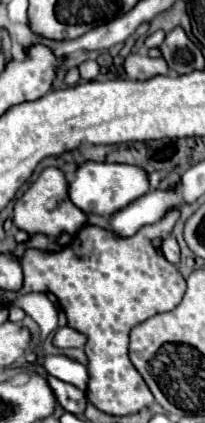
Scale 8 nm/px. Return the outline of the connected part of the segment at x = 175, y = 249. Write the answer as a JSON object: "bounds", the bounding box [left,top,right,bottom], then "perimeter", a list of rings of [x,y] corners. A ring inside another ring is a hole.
{"bounds":[160,237,180,263],"perimeter":[[[168,237],[168,239],[162,243],[160,249],[162,249],[164,257],[166,257],[170,263],[178,263],[178,261],[180,261],[180,247],[178,247],[178,243],[176,243],[174,237]]]}

